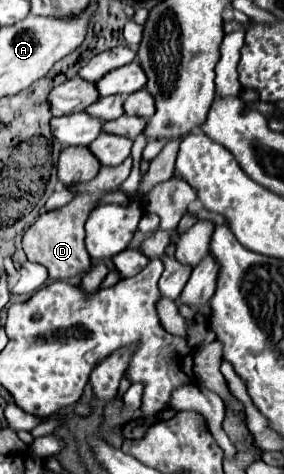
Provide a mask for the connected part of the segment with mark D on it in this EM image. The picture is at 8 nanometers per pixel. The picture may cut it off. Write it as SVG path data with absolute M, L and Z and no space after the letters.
M129 156L125 162L121 162L117 166L101 166L99 174L91 182L65 186L67 190L75 192L75 198L69 204L39 216L37 222L25 232L23 250L27 254L27 260L45 266L49 280L67 280L67 278L79 276L91 268L91 260L89 260L89 254L83 244L83 240L85 240L83 226L85 226L91 210L99 202L99 198L109 192L117 192L121 188L121 184L127 180L127 176L131 172L131 162L133 162L133 158Z

